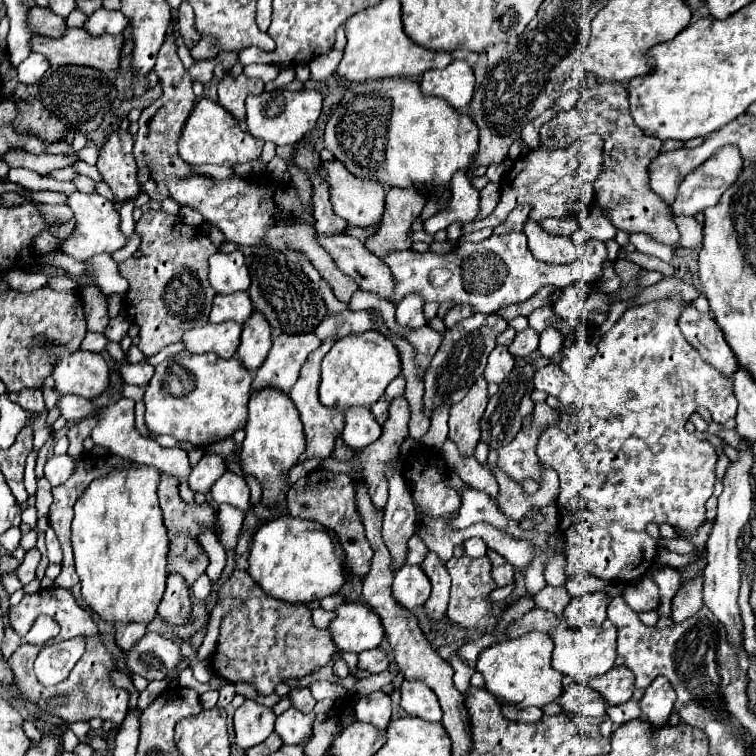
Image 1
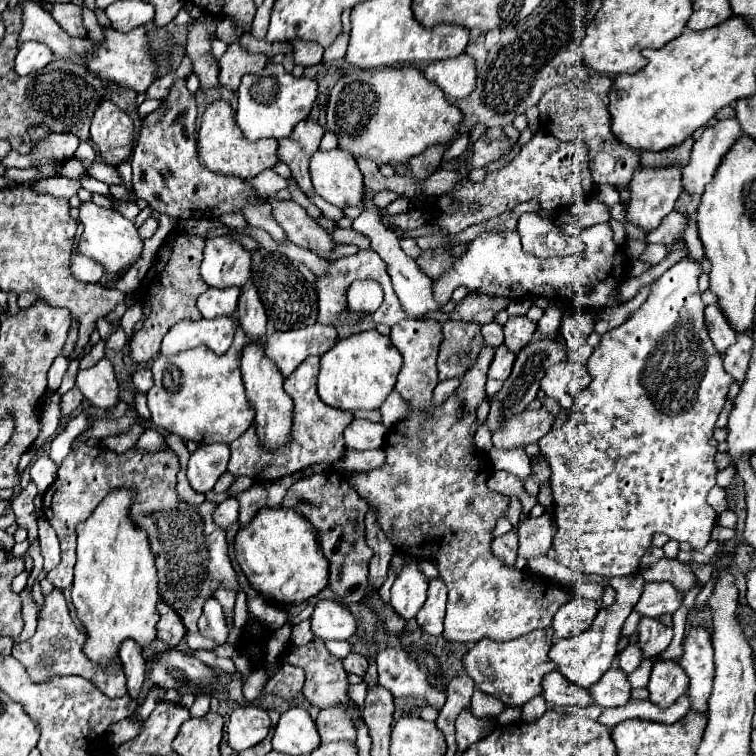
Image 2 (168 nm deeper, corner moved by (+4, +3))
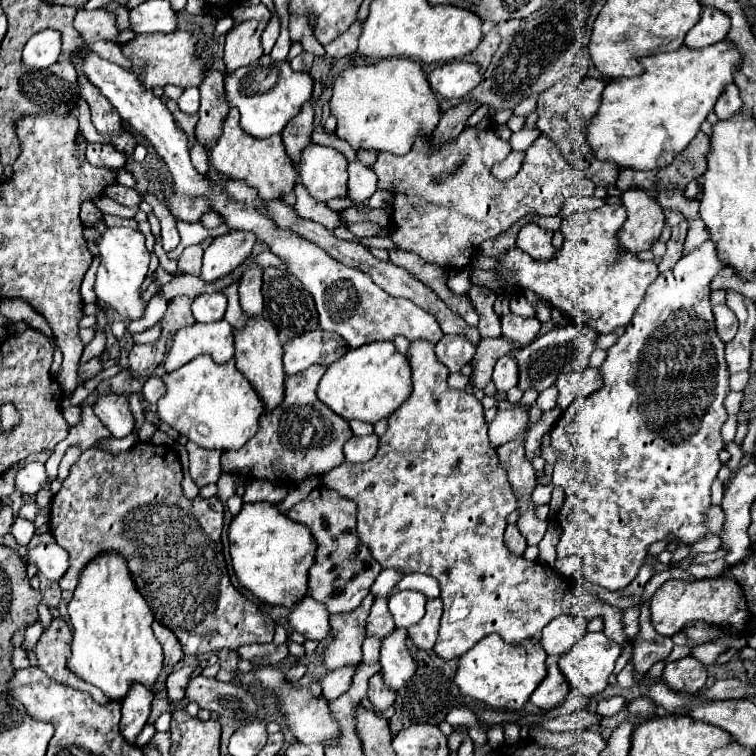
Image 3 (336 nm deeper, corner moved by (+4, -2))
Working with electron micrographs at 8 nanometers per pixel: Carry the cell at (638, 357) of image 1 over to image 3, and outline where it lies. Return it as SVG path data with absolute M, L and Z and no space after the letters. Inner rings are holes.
M704 241L698 249L694 249L690 255L684 255L670 271L664 271L658 275L658 279L648 287L644 301L640 303L640 307L636 309L632 321L626 325L626 331L622 337L618 337L618 341L608 349L606 361L600 365L600 375L604 379L604 385L584 397L574 401L558 419L556 427L552 429L552 447L562 455L562 461L554 465L554 485L560 485L566 493L564 497L564 505L558 513L558 523L562 529L560 535L560 543L558 543L558 557L568 557L568 555L580 555L582 561L582 573L588 581L598 583L610 591L616 589L624 589L638 573L646 553L648 553L648 545L662 541L662 539L678 539L682 543L694 545L698 541L702 541L710 531L706 527L708 517L706 517L706 509L710 507L710 487L716 481L716 475L722 467L720 459L718 459L718 451L724 447L722 439L720 439L720 427L724 425L726 411L724 411L724 397L728 395L728 369L726 369L726 361L724 361L724 343L718 339L716 335L716 327L714 327L714 315L710 309L710 281L714 275L718 275L724 269L722 263L718 263L718 255L714 249L712 241Z

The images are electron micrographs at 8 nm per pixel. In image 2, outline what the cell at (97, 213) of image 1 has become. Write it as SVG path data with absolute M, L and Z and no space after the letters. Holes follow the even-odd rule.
M88 202L88 204L80 206L80 222L84 226L84 232L80 236L80 252L84 256L96 260L98 264L102 264L106 274L120 276L140 258L144 240L140 238L134 222L126 220L120 212L106 210L106 208L96 206L94 202Z

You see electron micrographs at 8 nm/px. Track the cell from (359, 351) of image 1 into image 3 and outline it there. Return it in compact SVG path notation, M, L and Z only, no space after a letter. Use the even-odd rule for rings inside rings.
M372 341L358 349L346 351L334 361L318 383L318 399L346 421L358 419L376 423L390 417L392 411L410 395L410 365L392 341Z

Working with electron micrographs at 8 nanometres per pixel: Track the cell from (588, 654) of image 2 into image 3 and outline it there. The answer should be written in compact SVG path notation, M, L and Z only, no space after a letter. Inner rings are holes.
M586 633L572 649L568 649L564 655L560 655L558 667L560 667L562 675L568 679L571 689L576 689L578 693L582 693L586 697L594 697L608 685L608 677L614 669L616 659L620 657L620 651L622 651L620 645L610 641L604 633Z

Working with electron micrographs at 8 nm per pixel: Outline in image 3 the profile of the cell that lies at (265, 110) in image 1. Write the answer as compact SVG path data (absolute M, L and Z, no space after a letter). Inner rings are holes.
M262 55L254 65L242 67L232 75L226 75L226 99L240 111L240 127L256 139L282 133L286 123L294 119L306 101L312 97L314 81L308 73L292 71L288 61L272 61L270 55Z

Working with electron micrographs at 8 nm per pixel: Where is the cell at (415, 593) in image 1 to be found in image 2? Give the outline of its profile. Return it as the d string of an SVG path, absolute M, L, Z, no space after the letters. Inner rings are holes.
M406 556L406 566L396 576L392 584L392 608L404 620L410 620L418 614L422 604L426 602L428 580L418 570L418 562L412 556Z

